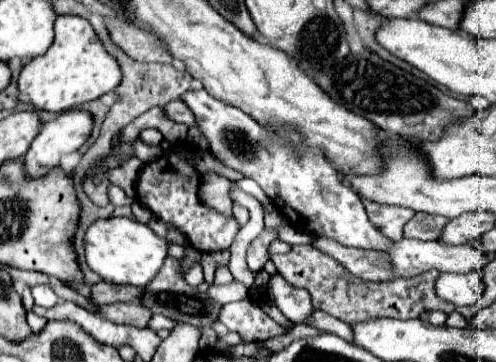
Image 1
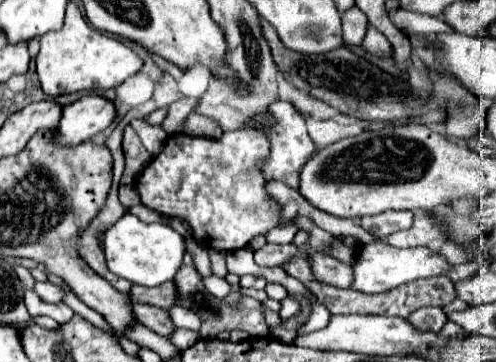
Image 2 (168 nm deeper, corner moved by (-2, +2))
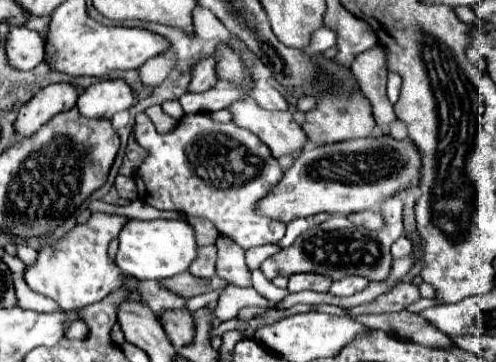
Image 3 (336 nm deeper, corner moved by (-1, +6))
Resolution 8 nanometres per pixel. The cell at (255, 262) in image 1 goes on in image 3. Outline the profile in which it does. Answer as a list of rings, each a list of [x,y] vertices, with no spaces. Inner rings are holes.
[[[393,196],[381,204],[383,216],[385,216],[385,230],[373,232],[365,228],[353,226],[347,216],[331,216],[321,226],[309,228],[305,234],[301,234],[293,246],[281,248],[277,254],[267,258],[259,270],[265,274],[267,280],[273,280],[275,276],[291,276],[297,272],[321,272],[329,274],[333,280],[349,276],[349,274],[365,274],[369,280],[385,280],[391,270],[391,244],[403,234],[403,200],[401,196]]]

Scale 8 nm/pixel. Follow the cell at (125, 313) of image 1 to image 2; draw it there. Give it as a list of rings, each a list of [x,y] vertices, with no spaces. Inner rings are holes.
[[[134,304],[134,316],[140,324],[144,324],[146,328],[154,330],[156,334],[160,334],[164,338],[170,338],[176,330],[176,326],[170,320],[170,314],[166,310],[150,306],[150,304]]]

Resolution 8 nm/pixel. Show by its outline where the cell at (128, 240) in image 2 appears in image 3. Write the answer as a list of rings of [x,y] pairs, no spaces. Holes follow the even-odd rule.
[[[129,220],[119,232],[115,264],[137,280],[163,280],[185,272],[197,256],[193,228],[183,220]]]

